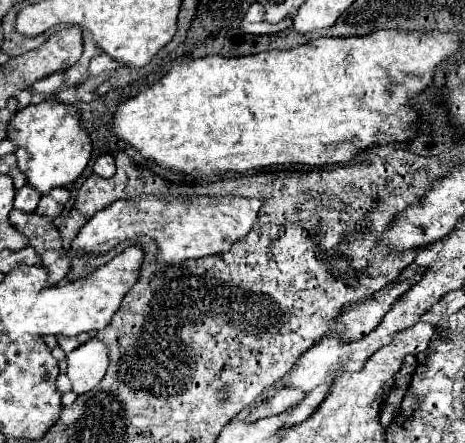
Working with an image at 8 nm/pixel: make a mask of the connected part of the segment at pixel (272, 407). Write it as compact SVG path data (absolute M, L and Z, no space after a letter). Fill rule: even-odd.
M278 389L274 393L274 397L266 405L258 407L248 421L256 421L256 419L262 419L262 417L278 415L278 413L294 407L296 403L300 403L300 399L304 399L304 393L300 389Z

